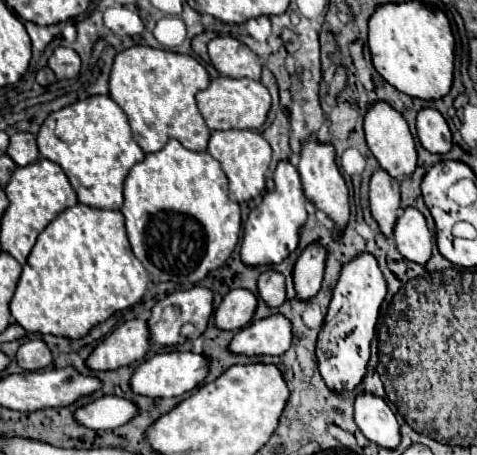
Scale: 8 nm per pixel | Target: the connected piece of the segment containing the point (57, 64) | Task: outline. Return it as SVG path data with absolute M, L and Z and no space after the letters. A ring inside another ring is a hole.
M58 47L48 59L48 67L58 79L74 79L80 73L80 57L70 47Z

